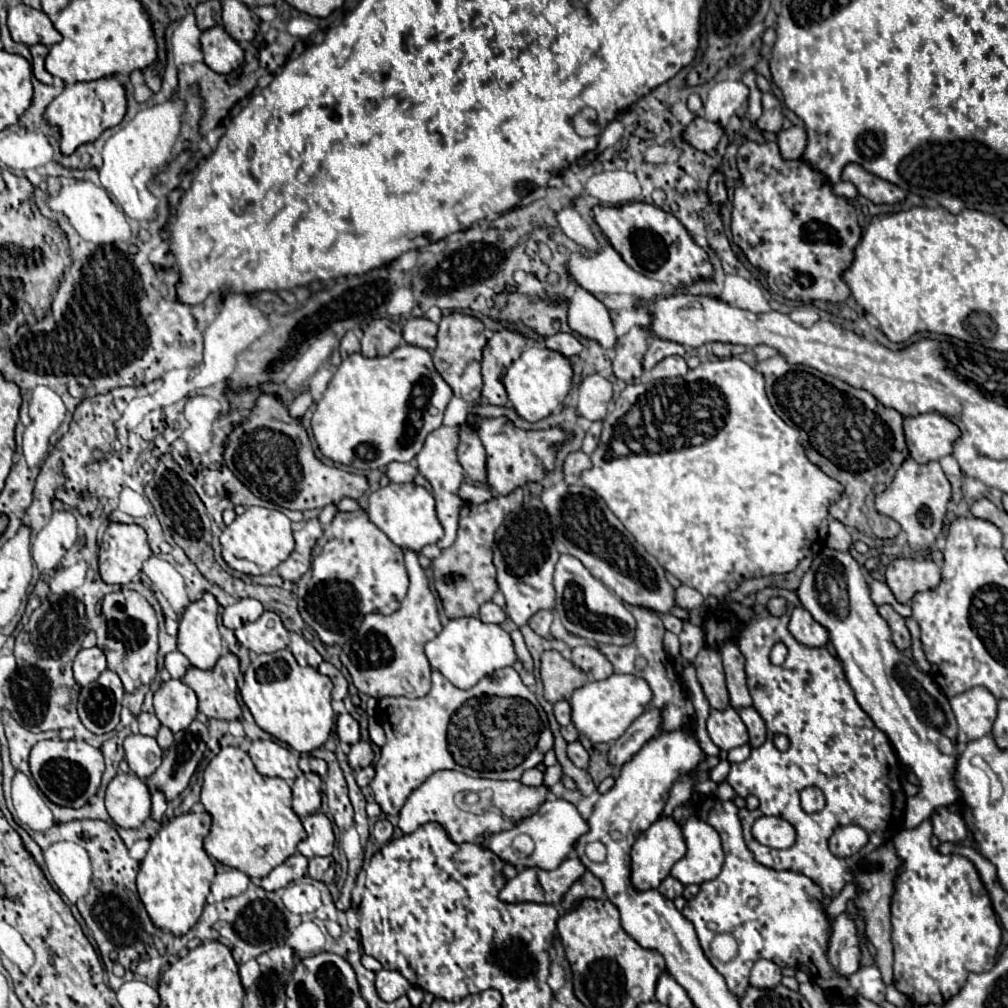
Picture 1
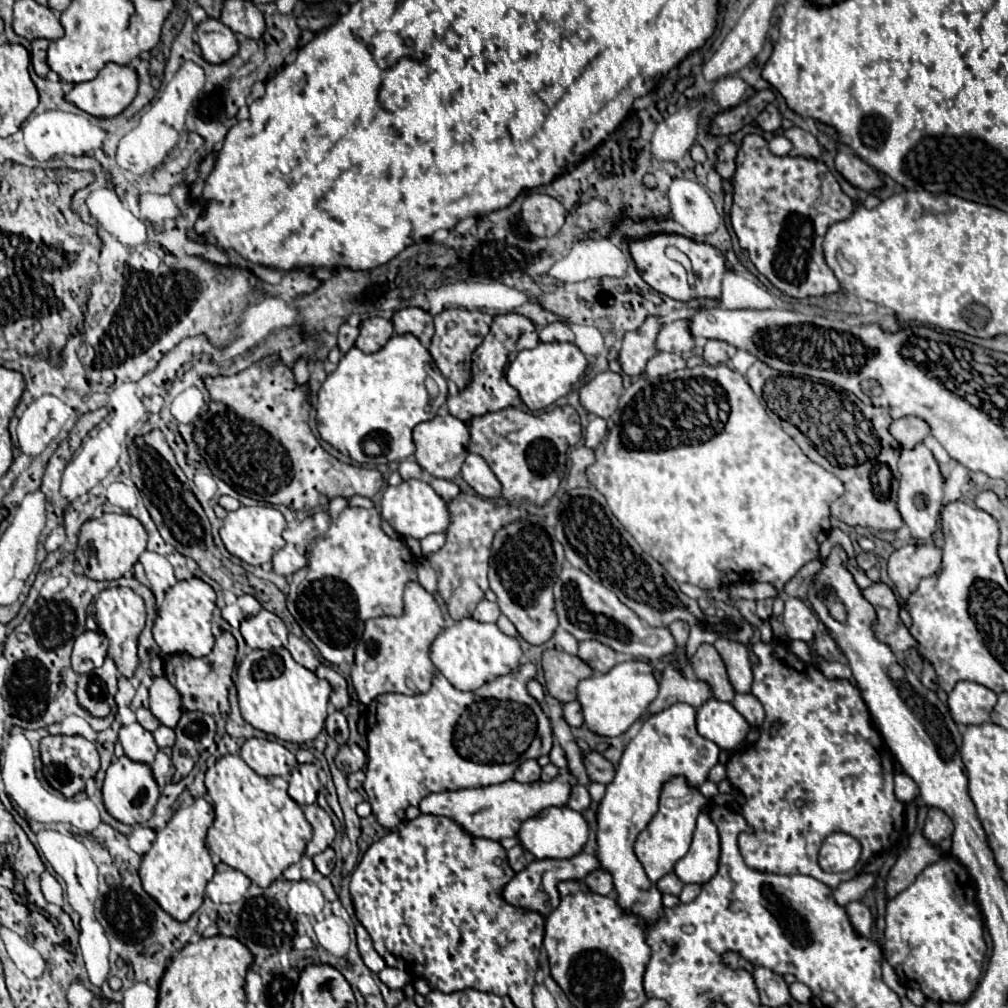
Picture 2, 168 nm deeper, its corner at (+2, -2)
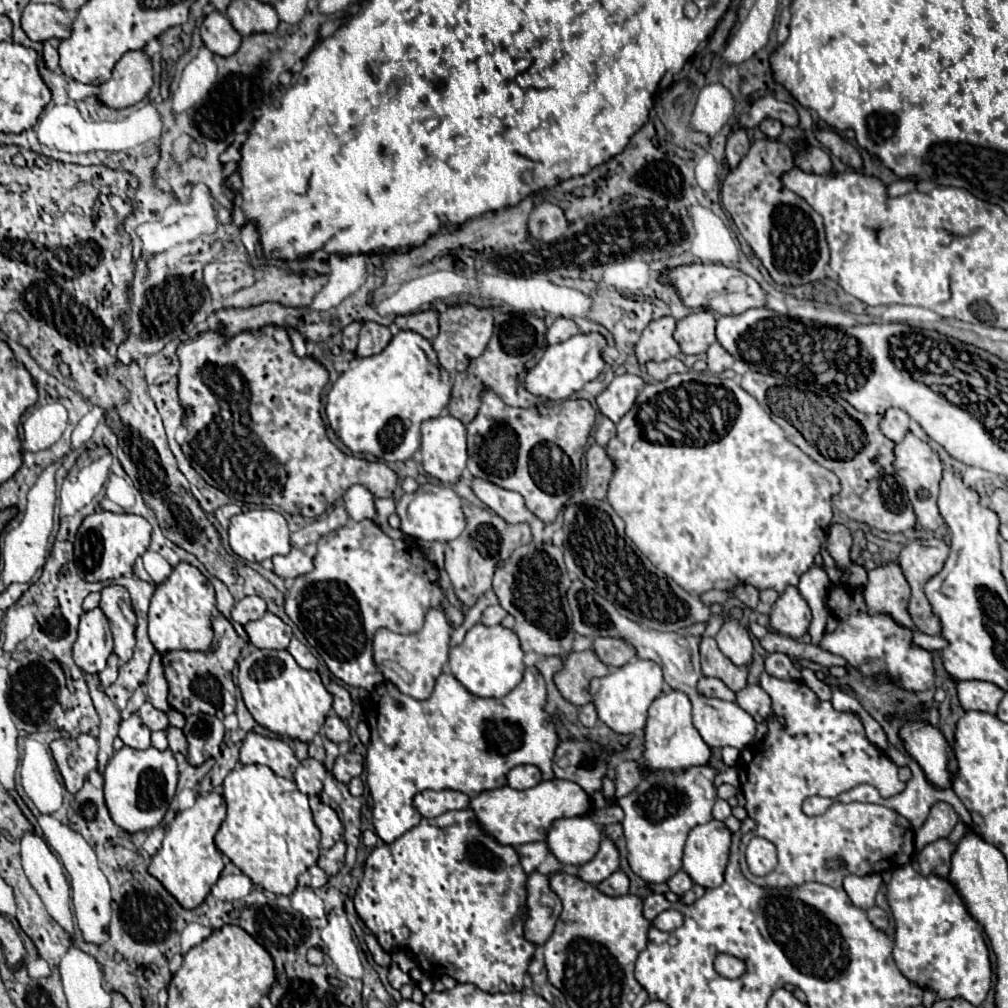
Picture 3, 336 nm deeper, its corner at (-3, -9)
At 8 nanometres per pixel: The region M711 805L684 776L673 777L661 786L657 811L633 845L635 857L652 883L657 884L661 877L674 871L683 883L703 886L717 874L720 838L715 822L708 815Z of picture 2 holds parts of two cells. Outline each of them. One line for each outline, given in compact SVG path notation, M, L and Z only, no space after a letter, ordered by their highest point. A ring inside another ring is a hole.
M676 776L661 786L658 808L647 827L637 835L633 850L635 857L652 883L674 871L677 861L685 857L696 826L696 819L701 812L708 812L711 801L706 799L701 790L689 785L686 777Z
M708 812L696 819L689 851L677 861L674 872L685 884L703 886L717 874L720 858L720 838L715 822Z

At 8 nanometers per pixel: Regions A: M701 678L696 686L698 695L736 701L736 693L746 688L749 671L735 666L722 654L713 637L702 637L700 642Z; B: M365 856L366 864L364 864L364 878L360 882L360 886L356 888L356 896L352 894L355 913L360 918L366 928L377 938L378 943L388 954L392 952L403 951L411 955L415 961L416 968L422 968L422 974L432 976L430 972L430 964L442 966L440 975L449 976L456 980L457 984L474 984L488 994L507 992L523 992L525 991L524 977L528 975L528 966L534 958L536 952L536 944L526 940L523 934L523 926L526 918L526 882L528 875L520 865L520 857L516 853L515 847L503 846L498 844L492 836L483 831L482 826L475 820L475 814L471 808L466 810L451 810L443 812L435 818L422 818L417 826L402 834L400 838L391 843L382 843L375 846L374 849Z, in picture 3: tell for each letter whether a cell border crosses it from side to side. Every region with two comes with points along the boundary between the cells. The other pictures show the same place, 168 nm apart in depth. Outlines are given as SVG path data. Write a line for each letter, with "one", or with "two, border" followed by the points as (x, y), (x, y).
A: two, border (701, 675), (717, 677), (735, 693)
B: one

